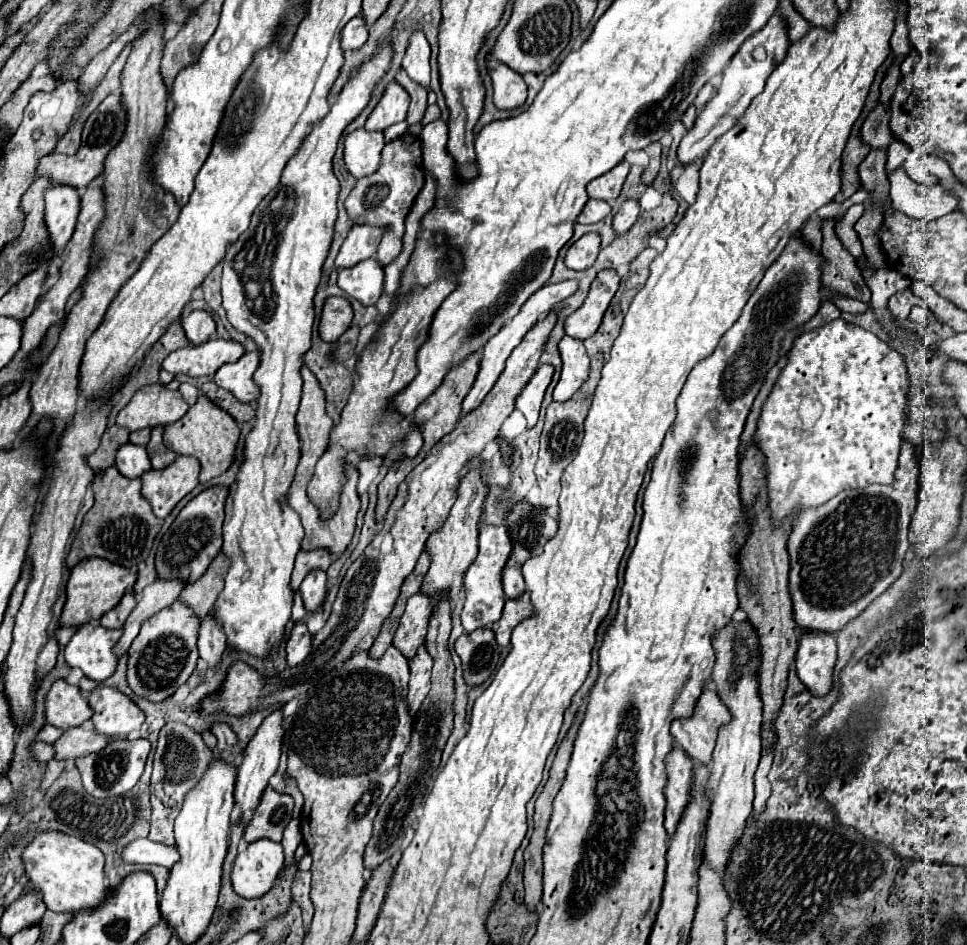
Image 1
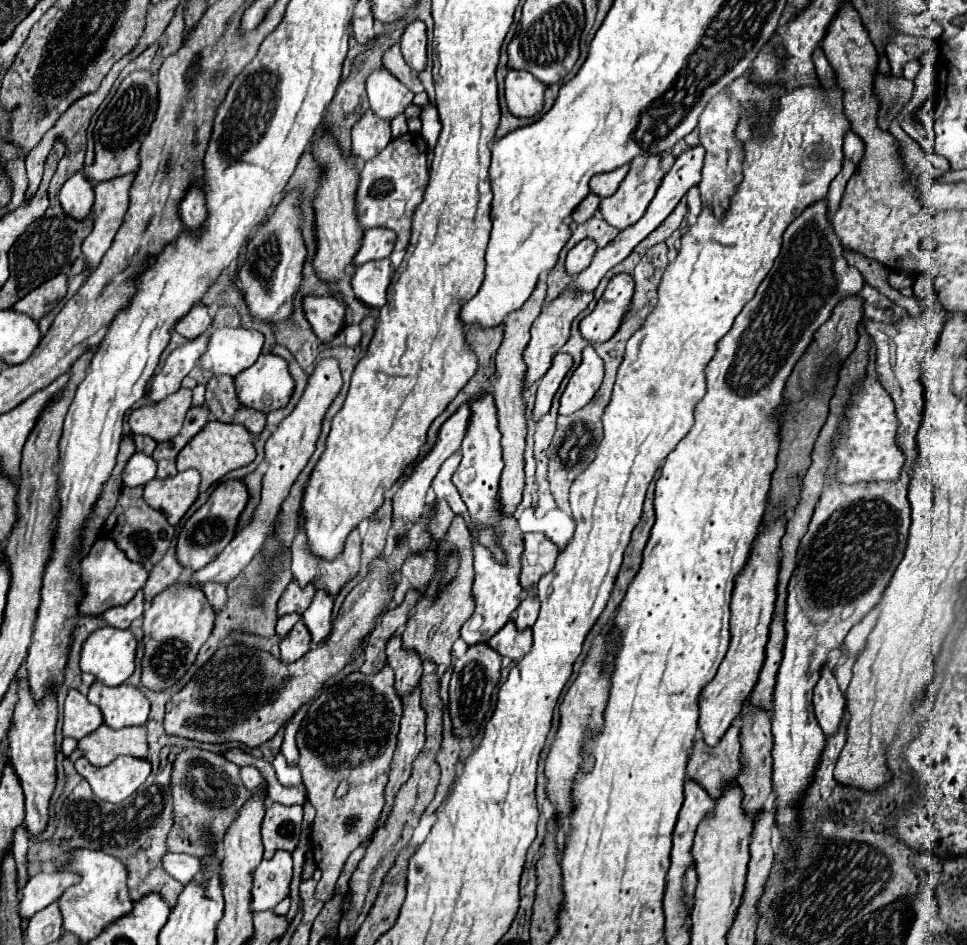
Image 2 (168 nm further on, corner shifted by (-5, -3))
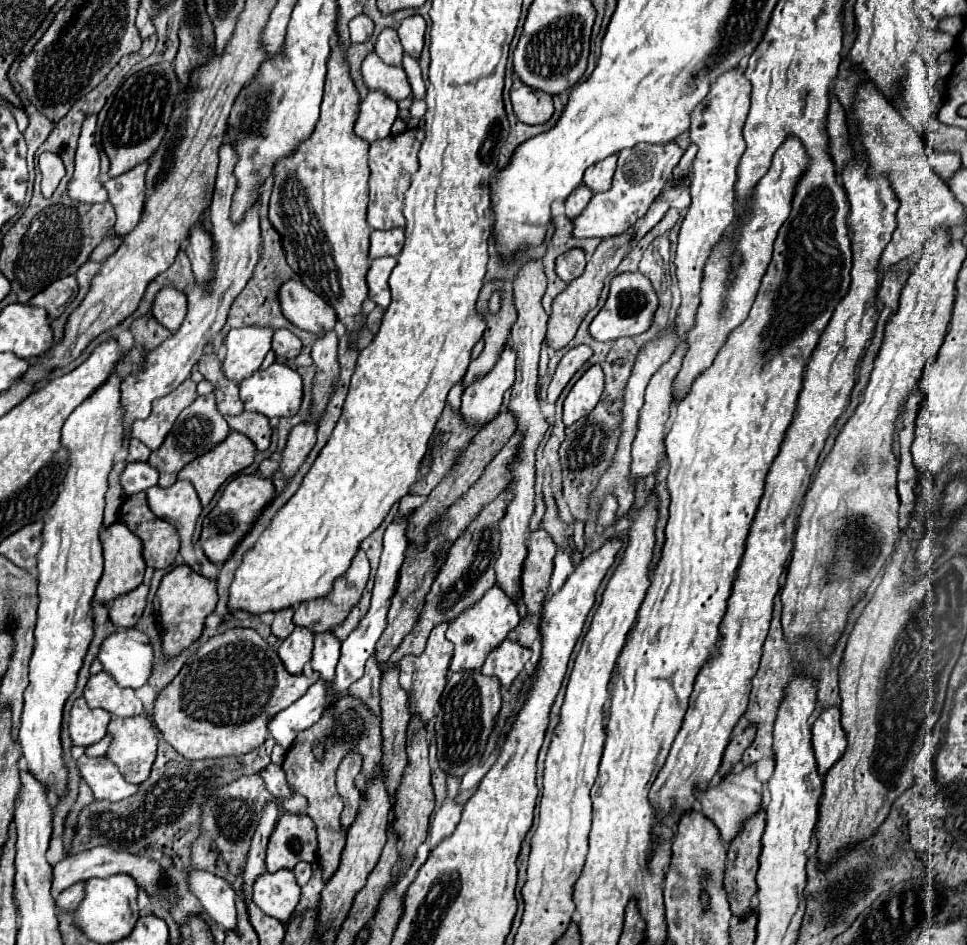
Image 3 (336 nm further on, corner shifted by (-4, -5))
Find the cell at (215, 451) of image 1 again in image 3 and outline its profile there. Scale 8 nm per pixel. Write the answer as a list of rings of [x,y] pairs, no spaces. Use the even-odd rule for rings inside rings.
[[[229,432],[229,436],[227,436],[223,442],[219,442],[219,446],[215,446],[215,450],[209,450],[207,454],[203,454],[203,456],[195,458],[193,462],[189,462],[189,464],[179,472],[179,478],[181,478],[181,480],[189,480],[189,482],[195,486],[201,504],[207,506],[207,504],[211,502],[211,498],[215,496],[215,492],[219,490],[219,486],[221,486],[227,478],[231,478],[233,474],[237,474],[237,472],[241,472],[243,468],[247,468],[247,466],[253,464],[255,452],[257,452],[257,448],[255,448],[255,444],[253,444],[247,436],[243,436],[243,434],[239,434],[239,432]]]

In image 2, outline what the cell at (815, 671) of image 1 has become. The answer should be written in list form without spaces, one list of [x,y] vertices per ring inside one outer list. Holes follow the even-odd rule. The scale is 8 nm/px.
[[[824,668],[824,676],[820,678],[820,684],[816,684],[814,714],[816,714],[818,726],[826,736],[832,736],[838,732],[840,720],[844,716],[844,694],[840,692],[830,668]]]

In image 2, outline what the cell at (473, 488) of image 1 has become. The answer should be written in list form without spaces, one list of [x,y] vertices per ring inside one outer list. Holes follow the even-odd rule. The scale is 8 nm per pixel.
[[[456,516],[452,522],[452,528],[448,530],[448,548],[452,548],[460,556],[460,568],[456,572],[456,580],[444,588],[444,592],[438,590],[438,584],[434,582],[432,588],[428,588],[428,596],[422,596],[422,600],[416,604],[414,614],[410,616],[406,630],[402,632],[402,648],[414,650],[422,660],[432,660],[438,666],[438,676],[446,672],[452,660],[452,644],[460,636],[462,624],[468,620],[474,608],[472,600],[472,580],[474,580],[474,568],[472,568],[472,536],[462,520],[462,516]]]

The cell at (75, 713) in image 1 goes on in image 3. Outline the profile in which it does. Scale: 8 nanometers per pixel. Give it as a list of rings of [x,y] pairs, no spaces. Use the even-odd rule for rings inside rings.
[[[83,698],[73,702],[69,712],[69,736],[75,746],[91,746],[107,734],[109,712],[95,708],[91,710]]]

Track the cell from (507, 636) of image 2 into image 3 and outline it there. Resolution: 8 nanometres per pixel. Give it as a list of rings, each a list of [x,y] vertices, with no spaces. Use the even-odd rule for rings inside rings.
[[[505,640],[487,656],[481,672],[487,676],[497,676],[503,686],[509,686],[529,658],[531,648],[523,648],[517,642]]]

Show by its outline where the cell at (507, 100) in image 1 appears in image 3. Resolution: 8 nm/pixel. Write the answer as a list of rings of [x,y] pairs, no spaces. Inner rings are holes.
[[[519,78],[511,86],[511,104],[515,116],[525,124],[543,124],[553,114],[553,100],[549,94],[525,86]]]

